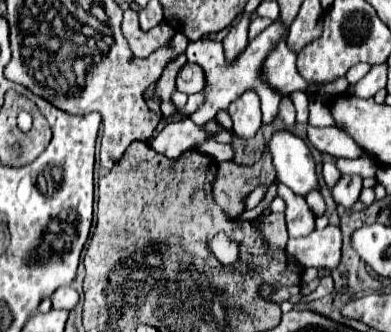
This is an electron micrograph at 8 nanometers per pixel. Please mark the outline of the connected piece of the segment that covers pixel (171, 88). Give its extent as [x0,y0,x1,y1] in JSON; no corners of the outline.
[156,53,186,101]

